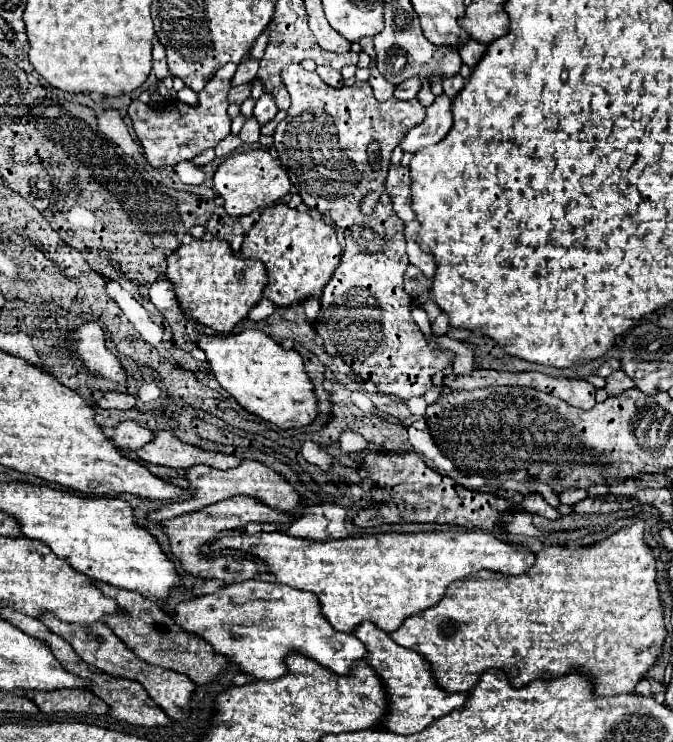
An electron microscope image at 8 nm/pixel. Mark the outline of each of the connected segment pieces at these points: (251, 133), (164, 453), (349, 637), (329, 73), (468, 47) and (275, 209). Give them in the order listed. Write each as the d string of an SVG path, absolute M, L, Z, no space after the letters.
M249 116L241 128L241 140L243 142L257 142L259 140L259 122L255 116Z
M169 430L155 432L153 442L149 442L137 450L137 458L145 460L145 462L169 466L169 468L191 468L195 464L207 464L207 466L213 466L219 470L235 468L243 462L235 454L211 452L211 450L203 450L193 444L181 442Z
M245 580L239 584L231 584L223 590L217 590L207 596L193 598L189 602L181 602L175 608L175 622L179 622L185 630L203 636L219 654L227 656L231 662L239 664L239 668L257 680L275 680L289 672L285 658L293 652L303 654L327 670L335 674L351 674L359 660L367 658L367 648L353 632L335 632L333 626L323 618L319 598L313 592L303 592L279 582L261 582L261 580Z
M317 66L317 74L323 78L323 82L327 82L333 88L341 88L343 86L343 78L337 70L333 70L331 66Z
M469 38L465 44L459 46L459 54L461 54L463 62L469 64L469 66L475 66L475 64L481 60L481 56L483 56L485 50L487 50L487 46L475 42L473 38Z
M281 202L261 212L261 218L245 234L239 256L261 260L269 274L265 298L277 306L291 306L303 298L321 296L323 286L339 264L341 244L337 242L335 228L323 218L313 218L309 210L301 212Z

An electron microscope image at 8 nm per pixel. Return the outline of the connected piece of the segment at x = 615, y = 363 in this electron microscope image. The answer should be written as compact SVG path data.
M609 358L609 360L603 360L603 364L595 370L595 374L597 376L601 376L601 378L607 378L613 370L619 370L621 368L621 364L619 364L619 360L615 360L615 358Z

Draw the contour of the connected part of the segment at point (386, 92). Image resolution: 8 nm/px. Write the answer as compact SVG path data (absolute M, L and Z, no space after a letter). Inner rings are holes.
M375 64L369 68L369 72L371 72L371 76L369 76L369 84L371 84L373 92L375 92L375 98L377 98L379 102L389 100L389 98L393 96L393 92L395 92L395 86L393 86L391 82L387 82L387 80L379 74L379 70L375 68Z

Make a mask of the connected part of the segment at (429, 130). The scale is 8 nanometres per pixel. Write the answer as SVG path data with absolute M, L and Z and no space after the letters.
M441 94L427 108L425 120L419 126L413 126L403 134L399 146L403 148L403 152L417 152L425 146L437 144L451 130L451 124L453 124L451 98L447 94Z

